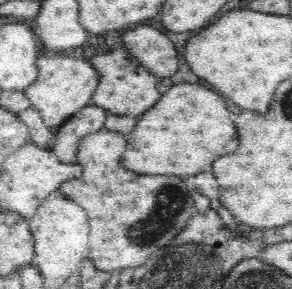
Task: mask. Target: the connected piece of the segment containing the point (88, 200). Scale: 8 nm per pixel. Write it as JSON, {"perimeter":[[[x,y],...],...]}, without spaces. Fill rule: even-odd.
{"perimeter":[[[104,128],[86,135],[80,142],[76,161],[83,169],[82,177],[60,187],[60,193],[80,205],[90,219],[89,258],[102,273],[138,269],[146,265],[150,255],[168,247],[197,213],[191,187],[184,178],[132,175],[124,169],[119,157],[126,146],[124,137]]]}

